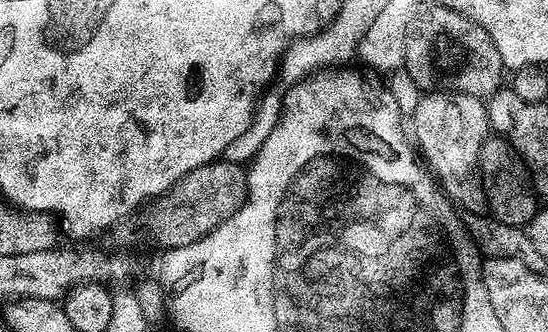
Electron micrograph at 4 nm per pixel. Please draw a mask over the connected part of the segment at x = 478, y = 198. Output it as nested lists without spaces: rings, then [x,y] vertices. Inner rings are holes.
[[[426,93],[419,98],[418,108],[412,116],[412,122],[414,122],[412,139],[424,160],[425,166],[432,172],[443,192],[463,212],[471,211],[477,215],[487,214],[488,211],[487,186],[483,182],[481,171],[481,147],[492,131],[490,129],[490,115],[486,112],[486,106],[487,104],[483,100],[471,95]]]

